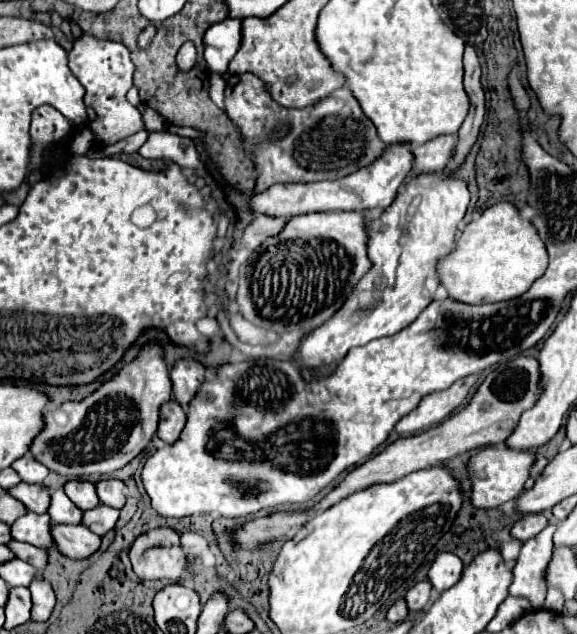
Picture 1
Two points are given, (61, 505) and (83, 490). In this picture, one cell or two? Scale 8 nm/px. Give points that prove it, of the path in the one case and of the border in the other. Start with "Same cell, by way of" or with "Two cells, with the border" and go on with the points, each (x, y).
Two cells, with the border (63, 488), (68, 499), (83, 512)

